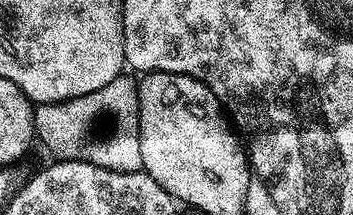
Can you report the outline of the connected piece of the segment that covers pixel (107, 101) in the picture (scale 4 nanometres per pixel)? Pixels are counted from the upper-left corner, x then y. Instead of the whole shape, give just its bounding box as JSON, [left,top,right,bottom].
[33,75,143,173]

